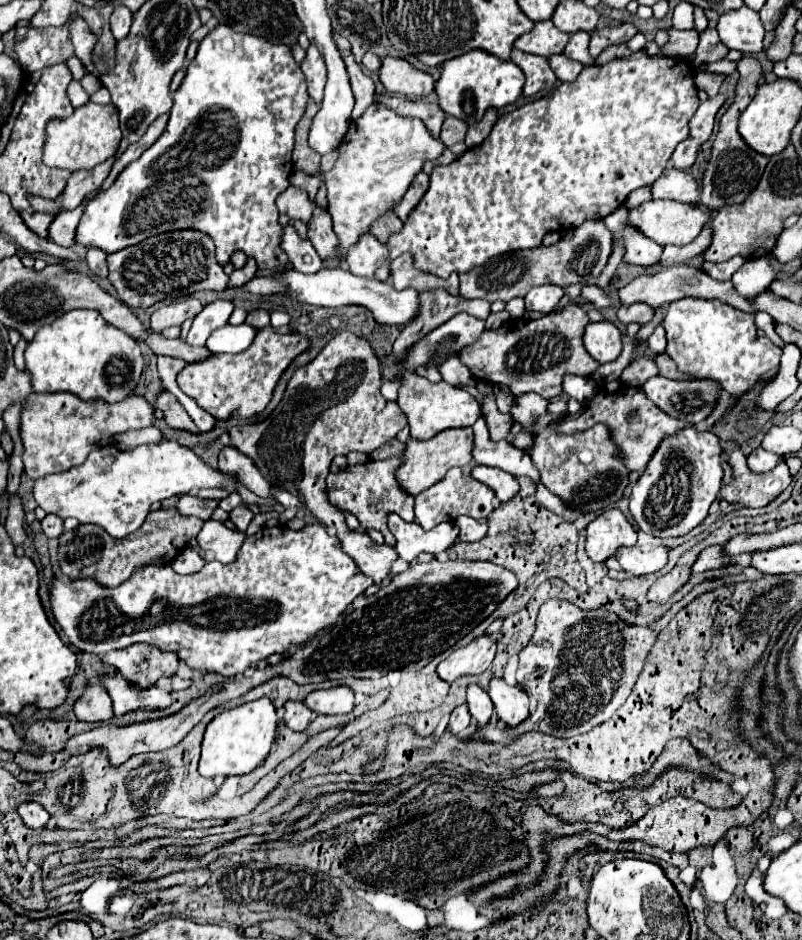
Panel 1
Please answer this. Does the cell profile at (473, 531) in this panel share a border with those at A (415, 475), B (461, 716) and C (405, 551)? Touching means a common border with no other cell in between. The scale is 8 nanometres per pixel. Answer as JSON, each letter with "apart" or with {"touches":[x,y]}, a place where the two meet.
{"A":"apart","B":"apart","C":{"touches":[458,529]}}

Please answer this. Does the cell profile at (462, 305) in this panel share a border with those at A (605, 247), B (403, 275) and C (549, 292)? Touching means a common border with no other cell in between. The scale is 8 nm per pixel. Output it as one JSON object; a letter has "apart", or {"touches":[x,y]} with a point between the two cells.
{"A":{"touches":[474,298]},"B":{"touches":[438,288]},"C":"apart"}

